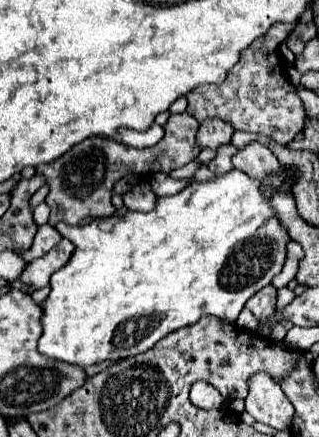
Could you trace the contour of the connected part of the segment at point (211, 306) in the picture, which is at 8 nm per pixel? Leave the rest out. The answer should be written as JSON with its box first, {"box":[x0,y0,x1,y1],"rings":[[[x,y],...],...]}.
{"box":[39,167,295,367],"rings":[[[289,167],[261,181],[251,179],[239,169],[231,169],[205,183],[191,181],[175,195],[157,197],[157,205],[149,213],[127,211],[123,217],[95,219],[85,227],[57,223],[59,233],[75,243],[75,251],[69,263],[51,277],[51,293],[41,305],[43,335],[39,339],[39,353],[87,367],[107,359],[125,359],[143,353],[165,335],[189,327],[207,315],[225,321],[237,319],[247,299],[271,285],[273,277],[283,269],[291,237],[283,223],[275,219],[271,197],[285,181],[293,179],[295,169]]]}

